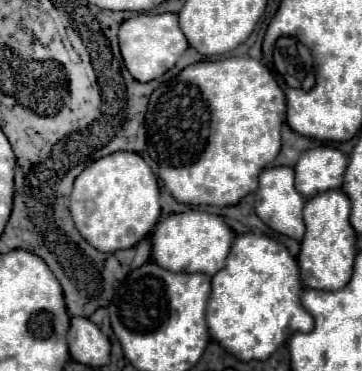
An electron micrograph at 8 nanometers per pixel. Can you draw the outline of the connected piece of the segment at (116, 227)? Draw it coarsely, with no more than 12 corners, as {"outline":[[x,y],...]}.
{"outline":[[135,152],[75,180],[71,216],[99,252],[135,246],[161,216]]}

